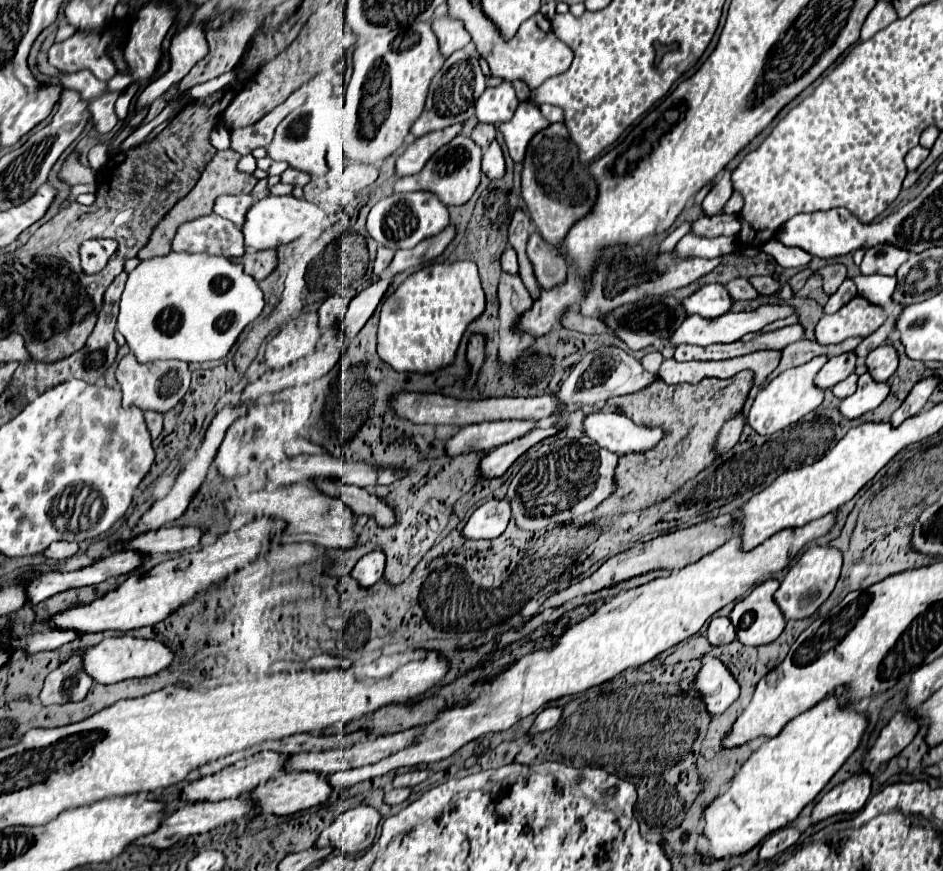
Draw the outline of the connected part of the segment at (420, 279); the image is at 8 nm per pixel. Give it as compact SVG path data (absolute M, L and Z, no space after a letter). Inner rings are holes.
M474 261L430 263L412 273L382 305L378 355L396 371L438 371L452 363L466 325L480 311L484 311L484 291Z

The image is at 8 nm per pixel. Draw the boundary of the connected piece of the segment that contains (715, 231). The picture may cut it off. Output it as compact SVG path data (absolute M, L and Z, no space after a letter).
M714 215L714 217L700 217L698 221L692 223L690 233L698 235L698 237L720 237L720 235L738 235L740 231L740 223L736 219L736 215Z

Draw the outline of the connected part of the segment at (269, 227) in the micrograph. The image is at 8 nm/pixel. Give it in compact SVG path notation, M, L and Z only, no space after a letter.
M268 195L256 201L246 215L246 223L242 229L244 239L246 239L246 251L276 249L282 243L290 243L296 237L300 237L306 229L310 229L316 221L320 221L322 217L324 217L324 211L306 199L296 199L294 195L284 195L284 197Z

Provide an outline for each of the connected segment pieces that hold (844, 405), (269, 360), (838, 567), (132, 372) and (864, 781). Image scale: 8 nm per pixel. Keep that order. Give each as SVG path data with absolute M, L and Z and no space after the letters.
M868 373L860 375L858 379L858 389L854 395L848 399L842 399L840 403L840 413L846 419L856 419L872 409L876 409L890 393L888 383L876 383Z
M314 311L300 313L290 319L266 347L266 365L270 369L282 369L296 359L314 351L320 339L318 315Z
M812 545L808 547L790 567L790 571L786 573L784 581L780 583L780 589L776 591L774 599L778 603L778 607L782 609L786 619L804 619L810 617L832 593L838 577L842 571L842 553L834 547L820 547L820 545Z
M132 353L122 357L116 369L116 379L120 385L120 391L124 395L124 407L138 407L142 411L154 409L154 411L168 411L172 409L188 391L190 387L190 369L184 361L152 361L152 363L138 363Z
M858 771L850 779L838 783L830 789L814 807L812 823L832 817L836 813L854 813L864 807L872 795L872 775L868 771Z

